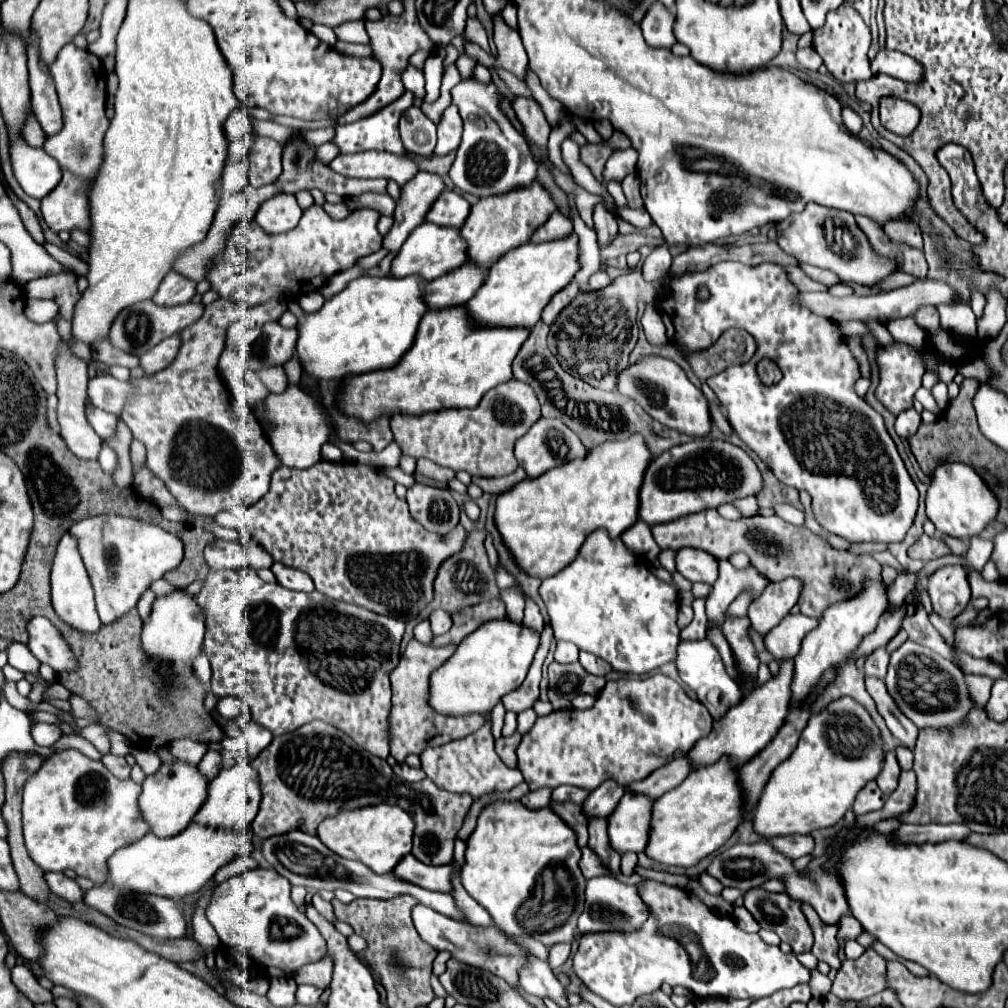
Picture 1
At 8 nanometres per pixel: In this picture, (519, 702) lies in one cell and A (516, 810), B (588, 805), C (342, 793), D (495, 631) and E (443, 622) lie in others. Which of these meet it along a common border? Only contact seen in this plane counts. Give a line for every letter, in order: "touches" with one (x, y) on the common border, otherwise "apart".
A: apart
B: apart
C: apart
D: touches (527, 670)
E: apart

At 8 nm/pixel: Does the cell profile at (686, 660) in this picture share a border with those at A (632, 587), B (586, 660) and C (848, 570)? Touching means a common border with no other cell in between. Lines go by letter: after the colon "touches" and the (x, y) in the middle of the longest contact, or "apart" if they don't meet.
A: touches (676, 650)
B: apart
C: apart

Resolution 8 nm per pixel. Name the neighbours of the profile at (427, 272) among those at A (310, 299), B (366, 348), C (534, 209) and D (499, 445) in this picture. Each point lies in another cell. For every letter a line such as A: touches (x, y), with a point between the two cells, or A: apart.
A: apart
B: touches (407, 276)
C: touches (465, 243)
D: apart

